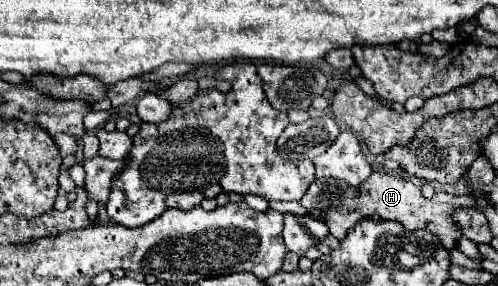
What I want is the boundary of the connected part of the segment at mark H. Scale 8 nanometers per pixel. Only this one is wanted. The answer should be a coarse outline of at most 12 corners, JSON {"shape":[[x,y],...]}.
{"shape":[[373,171],[351,189],[315,179],[299,205],[339,241],[361,217],[461,239],[453,213],[473,195],[425,199],[409,179]]}

